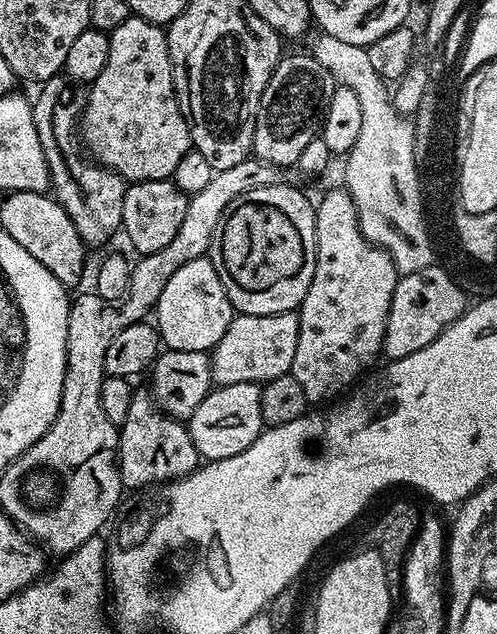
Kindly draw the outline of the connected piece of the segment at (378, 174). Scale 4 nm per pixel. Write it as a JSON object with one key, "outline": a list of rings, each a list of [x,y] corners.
{"outline":[[[319,33],[316,36],[309,47],[309,54],[317,61],[321,61],[325,69],[329,69],[336,84],[353,89],[353,93],[357,93],[357,102],[361,105],[361,133],[357,137],[357,145],[353,145],[353,149],[345,156],[347,162],[345,186],[353,197],[361,233],[370,243],[384,247],[391,254],[400,276],[417,273],[431,265],[427,260],[428,251],[425,250],[427,239],[423,239],[423,223],[419,223],[419,197],[425,191],[415,191],[415,178],[421,175],[421,171],[415,158],[415,128],[412,120],[399,115],[394,108],[392,92],[377,73],[377,69],[373,69],[367,48],[361,45],[349,45],[349,41],[341,41],[332,35]]]}

